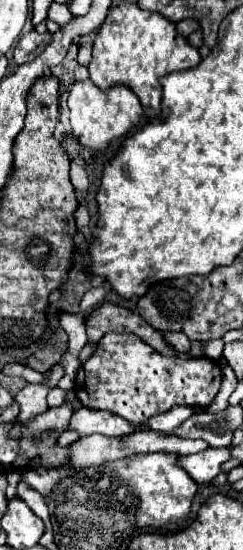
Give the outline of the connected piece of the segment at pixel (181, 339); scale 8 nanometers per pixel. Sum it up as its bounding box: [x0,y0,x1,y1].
[165,333,191,353]

